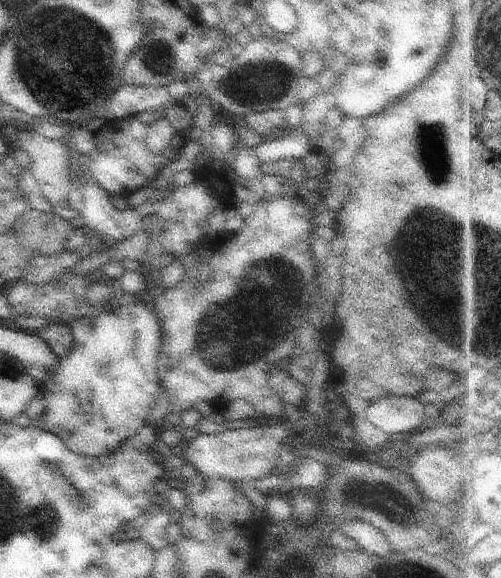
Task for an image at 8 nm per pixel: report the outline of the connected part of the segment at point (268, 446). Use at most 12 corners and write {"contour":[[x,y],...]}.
{"contour":[[282,425],[199,433],[180,458],[213,479],[270,477]]}

